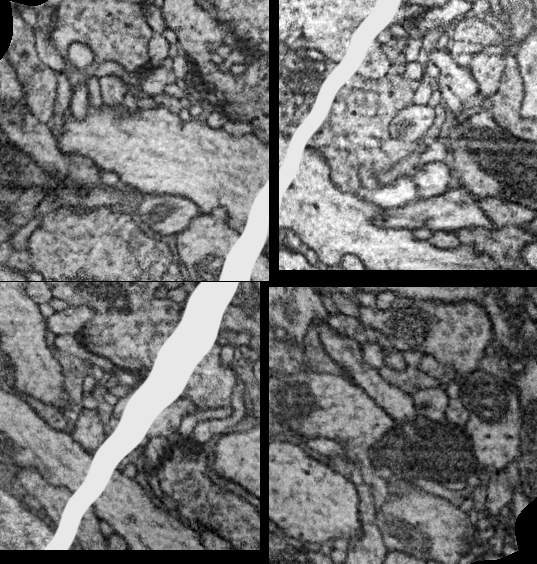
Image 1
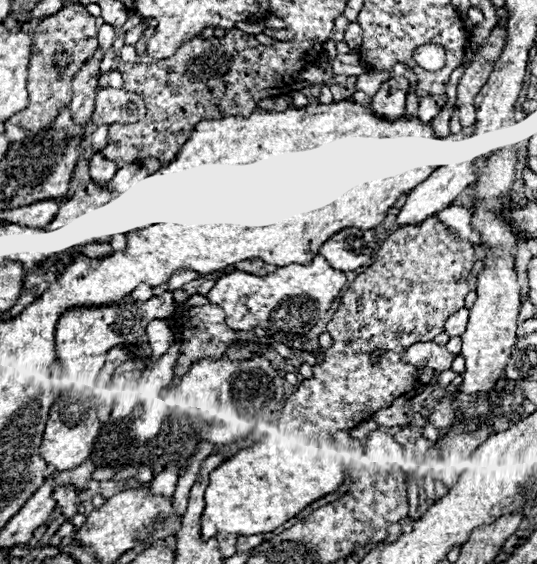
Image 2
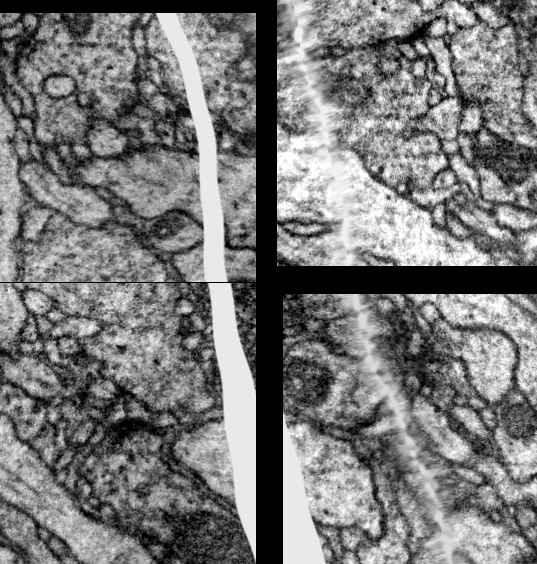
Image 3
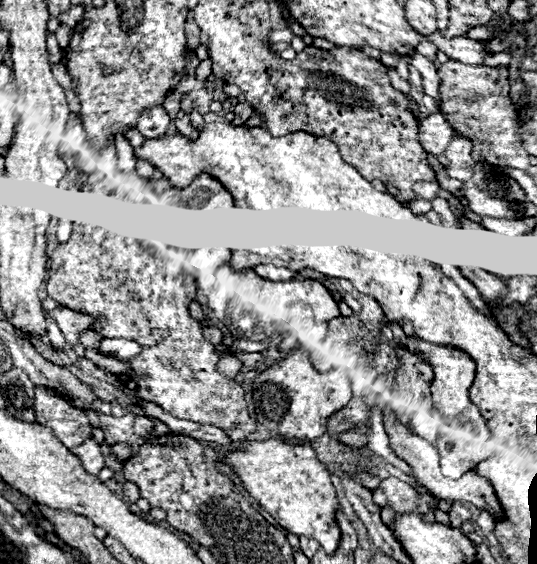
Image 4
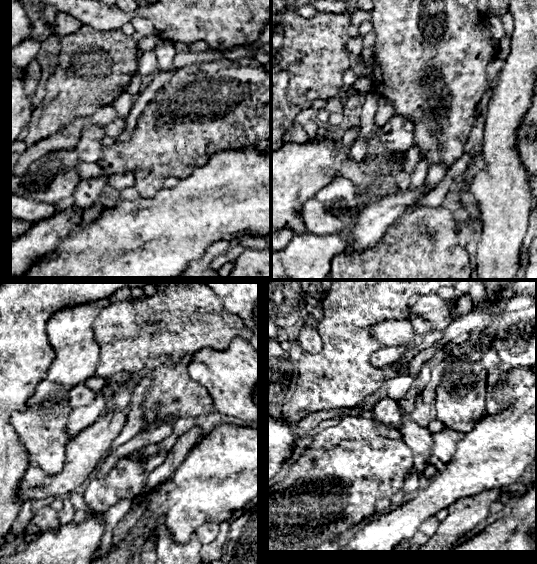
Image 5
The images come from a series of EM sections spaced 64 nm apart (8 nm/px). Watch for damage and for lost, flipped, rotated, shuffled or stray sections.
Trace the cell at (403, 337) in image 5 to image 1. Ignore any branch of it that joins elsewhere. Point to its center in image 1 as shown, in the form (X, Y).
(70, 321)

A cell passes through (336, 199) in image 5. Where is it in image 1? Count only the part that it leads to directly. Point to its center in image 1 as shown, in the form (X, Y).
(169, 214)

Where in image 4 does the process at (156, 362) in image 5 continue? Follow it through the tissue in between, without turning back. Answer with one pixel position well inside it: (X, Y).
(358, 352)

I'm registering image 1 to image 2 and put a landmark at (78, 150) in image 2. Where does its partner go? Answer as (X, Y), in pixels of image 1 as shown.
(468, 156)

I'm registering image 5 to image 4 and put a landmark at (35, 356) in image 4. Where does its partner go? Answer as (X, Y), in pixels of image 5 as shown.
(476, 344)

